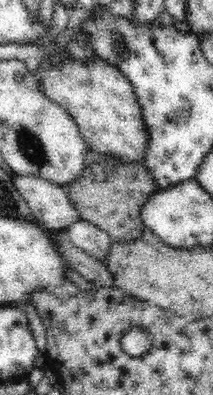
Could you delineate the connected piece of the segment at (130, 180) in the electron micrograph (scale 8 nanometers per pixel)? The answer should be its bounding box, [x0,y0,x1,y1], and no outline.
[68,151,161,242]

